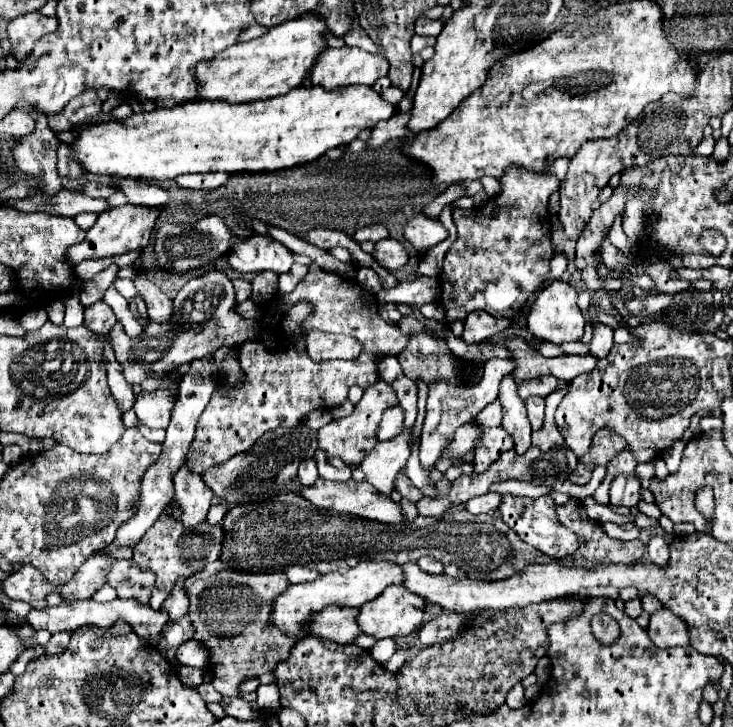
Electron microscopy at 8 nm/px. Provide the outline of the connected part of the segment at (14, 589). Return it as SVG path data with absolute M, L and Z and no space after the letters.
M21 566L5 580L5 594L11 600L23 600L33 608L45 608L45 596L55 592L57 586L45 582L45 578L33 566Z

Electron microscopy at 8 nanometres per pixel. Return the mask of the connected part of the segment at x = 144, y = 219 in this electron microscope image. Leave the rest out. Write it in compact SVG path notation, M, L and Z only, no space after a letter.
M121 206L121 208L111 208L105 210L97 216L97 222L87 230L85 240L71 246L65 254L65 262L75 268L79 266L83 260L97 260L97 258L107 258L107 256L117 256L117 254L125 254L131 250L137 250L141 246L147 246L149 238L151 238L151 228L157 220L161 210L157 208L145 208L145 206Z

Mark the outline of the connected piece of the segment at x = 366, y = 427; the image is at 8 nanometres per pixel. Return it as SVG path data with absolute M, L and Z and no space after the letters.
M379 380L375 386L371 386L371 390L365 390L363 398L359 400L359 404L355 406L353 414L341 420L333 420L327 426L317 430L317 442L319 448L325 450L327 456L339 456L347 466L359 466L363 462L363 458L373 450L373 446L377 444L375 440L375 430L381 422L381 416L387 408L399 404L399 400L395 398L395 390L391 390L391 386L383 380Z

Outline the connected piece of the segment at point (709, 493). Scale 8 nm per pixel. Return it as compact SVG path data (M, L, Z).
M701 488L695 494L695 508L705 516L707 522L711 522L711 514L715 510L715 500L713 500L713 490L711 488Z

